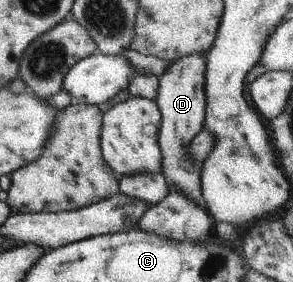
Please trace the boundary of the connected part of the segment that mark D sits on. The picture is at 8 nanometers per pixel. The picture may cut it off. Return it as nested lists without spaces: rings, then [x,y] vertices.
[[[193,53],[173,61],[167,71],[158,78],[159,89],[155,97],[155,104],[159,109],[160,127],[157,143],[161,153],[161,172],[165,183],[171,188],[197,203],[204,205],[201,196],[201,181],[199,181],[199,165],[189,159],[189,145],[191,139],[203,128],[205,119],[204,95],[205,55]]]

